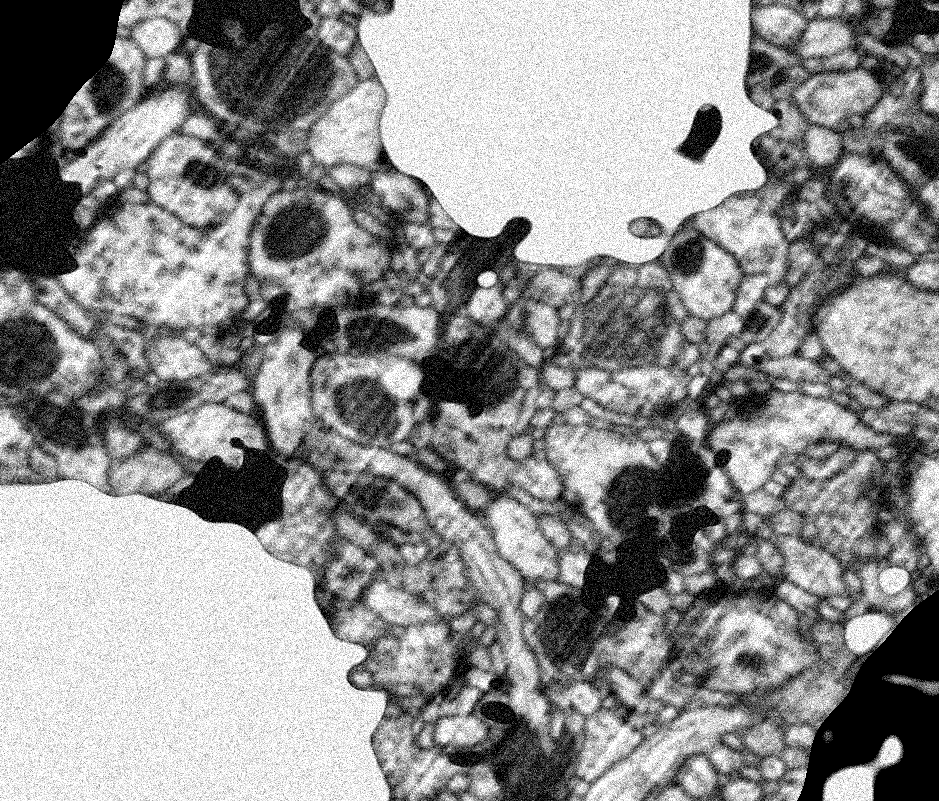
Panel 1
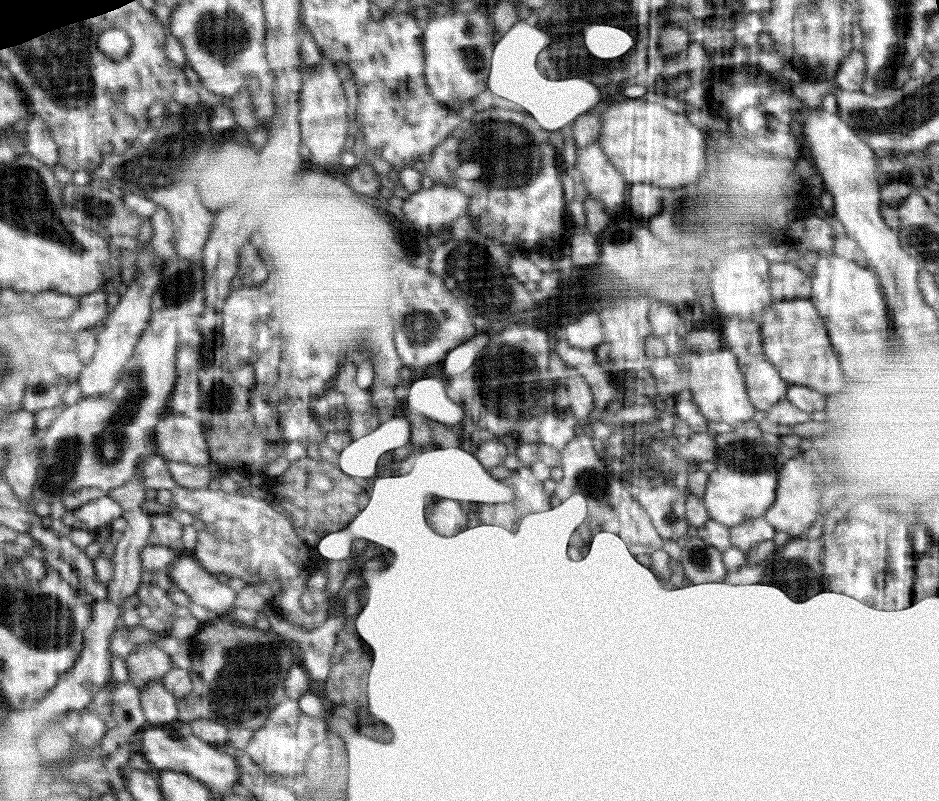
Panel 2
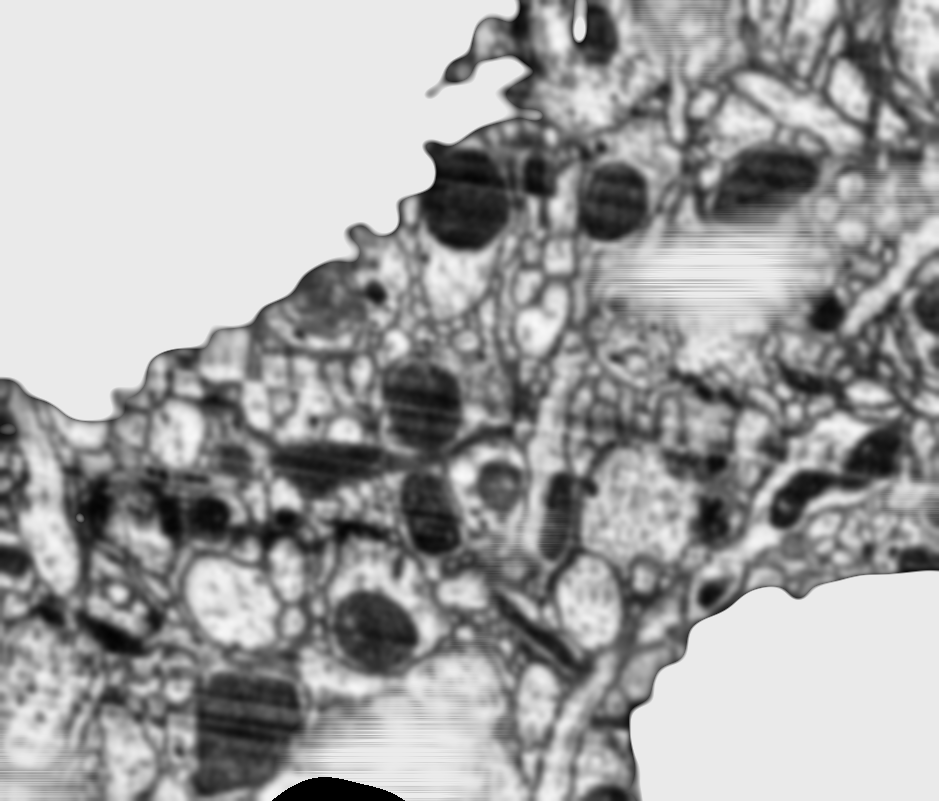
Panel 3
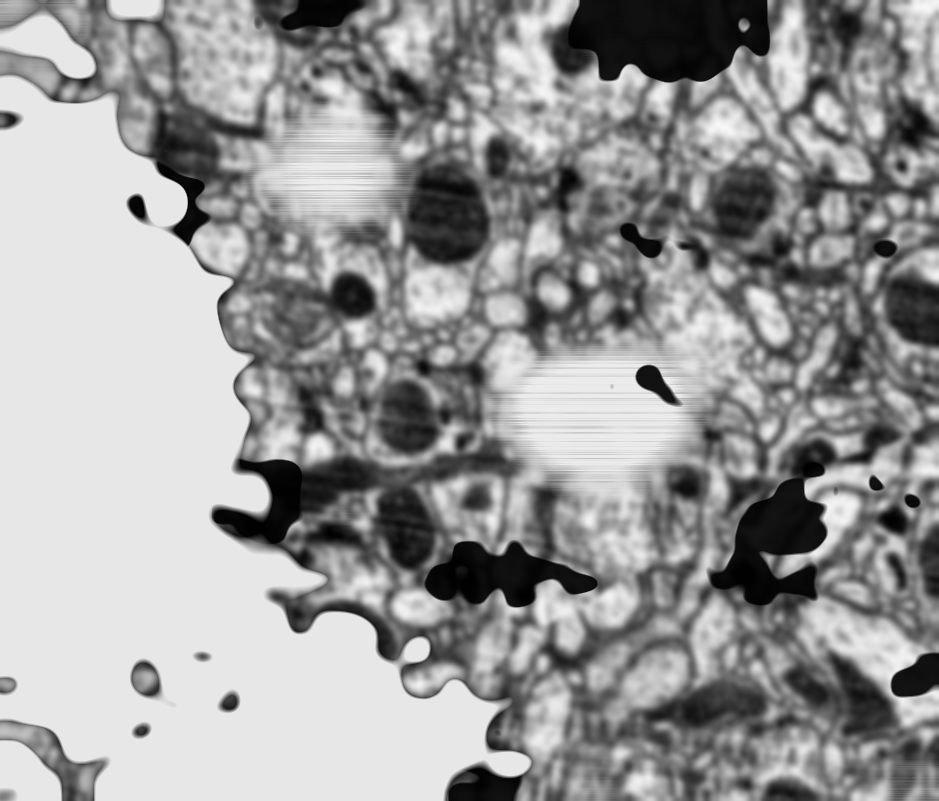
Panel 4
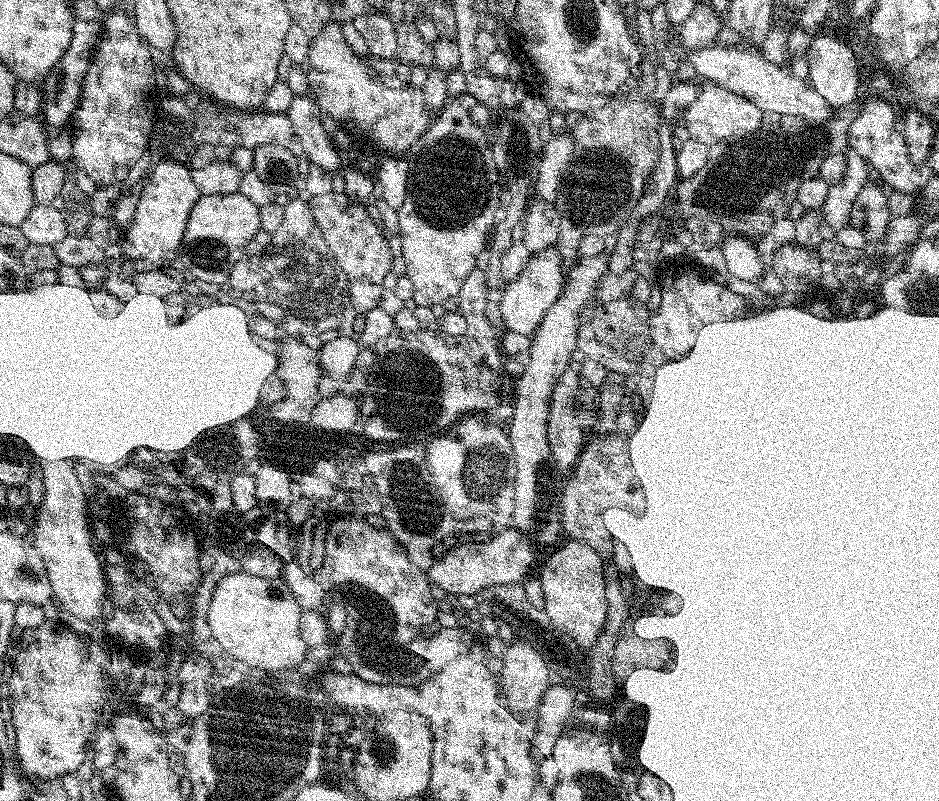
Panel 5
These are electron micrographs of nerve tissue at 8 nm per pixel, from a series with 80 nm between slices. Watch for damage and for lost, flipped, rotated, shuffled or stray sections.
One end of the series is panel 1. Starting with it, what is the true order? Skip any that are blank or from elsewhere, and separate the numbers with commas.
1, 5, 3, 2, 4

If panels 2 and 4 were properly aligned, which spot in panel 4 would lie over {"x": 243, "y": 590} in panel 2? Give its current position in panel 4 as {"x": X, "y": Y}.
{"x": 720, "y": 290}

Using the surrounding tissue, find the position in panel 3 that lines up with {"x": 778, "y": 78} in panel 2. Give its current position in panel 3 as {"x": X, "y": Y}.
{"x": 85, "y": 627}

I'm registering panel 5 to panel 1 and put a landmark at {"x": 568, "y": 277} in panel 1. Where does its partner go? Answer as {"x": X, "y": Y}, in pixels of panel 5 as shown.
{"x": 280, "y": 351}

